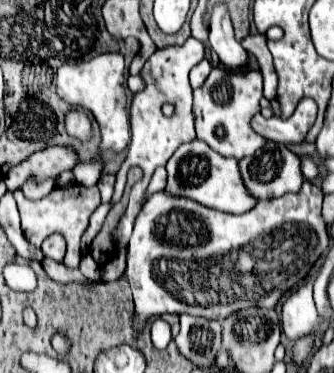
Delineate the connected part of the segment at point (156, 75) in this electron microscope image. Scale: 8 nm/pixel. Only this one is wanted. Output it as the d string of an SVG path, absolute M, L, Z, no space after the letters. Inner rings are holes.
M188 39L184 45L178 47L166 47L166 49L156 49L150 59L144 63L140 77L144 79L144 89L134 93L132 103L130 103L130 127L132 127L132 139L128 143L128 155L120 167L120 171L116 173L116 185L114 185L114 195L112 195L112 203L120 201L122 191L124 191L124 183L126 183L126 173L132 165L142 167L144 177L132 187L130 193L130 201L128 207L124 211L124 215L120 217L116 229L112 231L114 243L120 245L118 241L126 243L130 239L130 231L134 225L134 219L138 215L138 211L142 209L144 201L146 201L146 189L150 183L150 177L154 173L154 169L158 165L166 165L166 161L174 155L174 151L182 145L182 143L190 143L196 139L194 126L194 117L192 113L193 90L188 81L188 73L190 69L200 63L204 59L204 47L202 43L198 43L196 39ZM162 105L174 105L174 115L166 117L162 113Z

